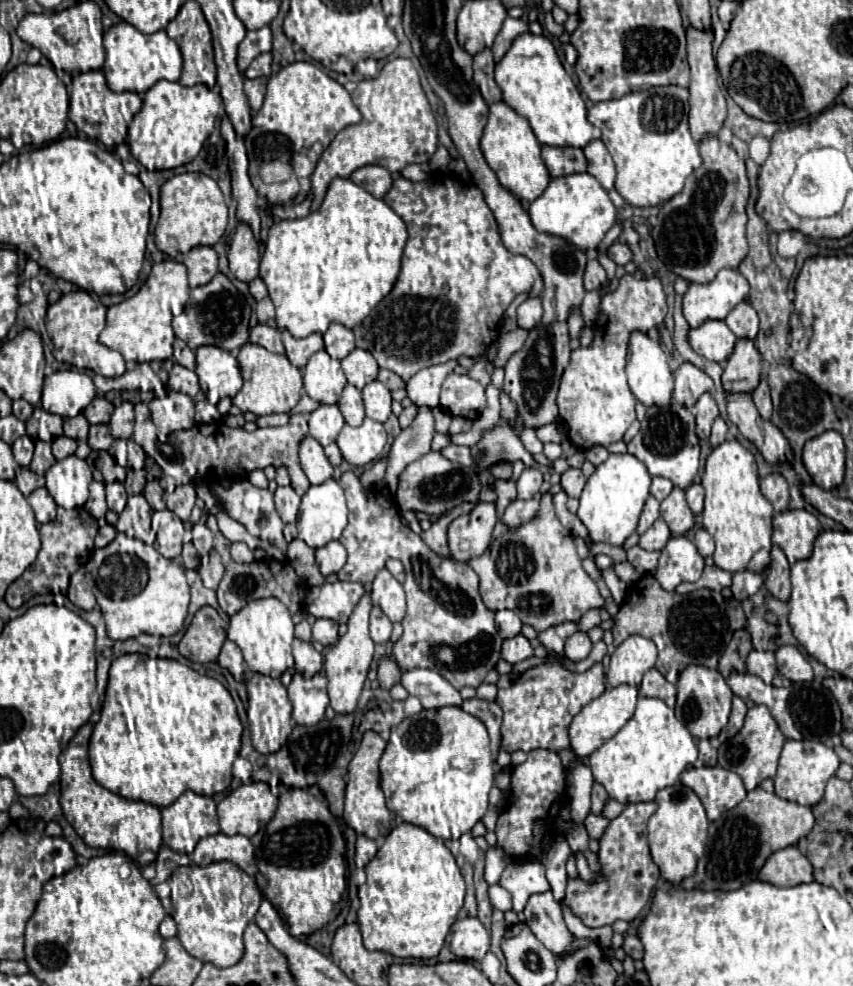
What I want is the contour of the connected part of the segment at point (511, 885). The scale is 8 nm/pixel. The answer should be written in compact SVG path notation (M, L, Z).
M509 863L499 879L499 885L513 895L513 909L517 913L525 907L529 895L549 889L545 867L541 863Z

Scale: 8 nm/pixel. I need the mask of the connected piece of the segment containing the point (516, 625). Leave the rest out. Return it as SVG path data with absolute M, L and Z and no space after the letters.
M509 609L497 611L497 613L495 613L495 623L497 623L499 635L501 635L503 639L511 639L511 637L519 635L519 633L521 633L521 625L523 625L521 619L519 619L513 611L509 611Z

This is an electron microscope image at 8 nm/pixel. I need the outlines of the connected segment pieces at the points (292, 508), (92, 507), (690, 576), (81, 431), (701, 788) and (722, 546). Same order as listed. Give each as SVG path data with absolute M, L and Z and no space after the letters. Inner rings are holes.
M277 487L275 491L275 509L283 523L295 523L299 513L301 497L293 491L293 487Z
M93 481L93 483L91 483L89 499L87 499L87 503L85 503L83 507L85 507L85 511L87 511L89 515L93 515L95 519L105 517L107 505L105 505L105 487L103 487L101 481Z
M671 537L661 551L655 579L665 591L673 591L683 581L697 581L703 573L703 557L687 537Z
M81 413L77 417L73 417L73 419L65 419L65 423L63 423L63 435L71 437L75 441L85 441L87 431L89 431L89 423Z
M691 767L681 773L681 783L697 793L709 821L717 821L747 795L739 775L721 767Z
M727 439L707 455L701 485L705 489L703 527L715 539L715 565L731 573L745 569L765 571L769 565L771 551L773 507L759 489L759 475L753 453L749 453L737 439ZM757 553L763 555L763 561L759 561L759 565L753 567L751 559Z

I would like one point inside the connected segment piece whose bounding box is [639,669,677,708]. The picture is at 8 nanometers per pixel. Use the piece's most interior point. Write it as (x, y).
(654, 684)

